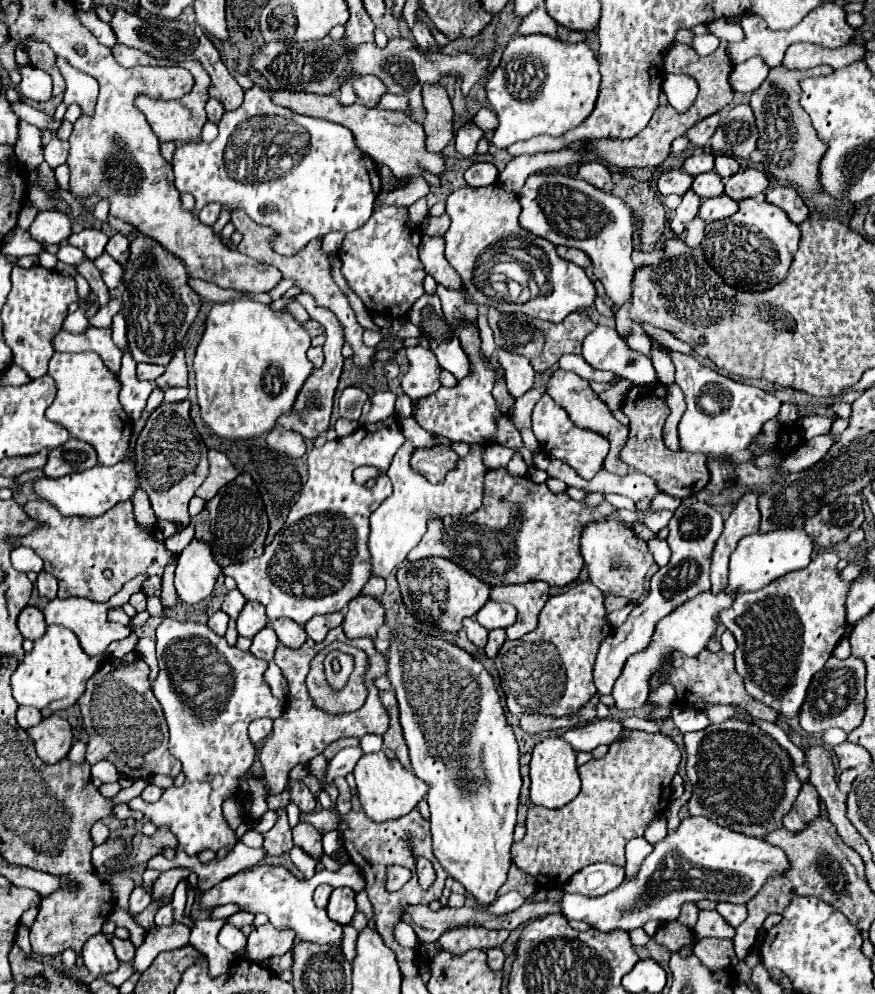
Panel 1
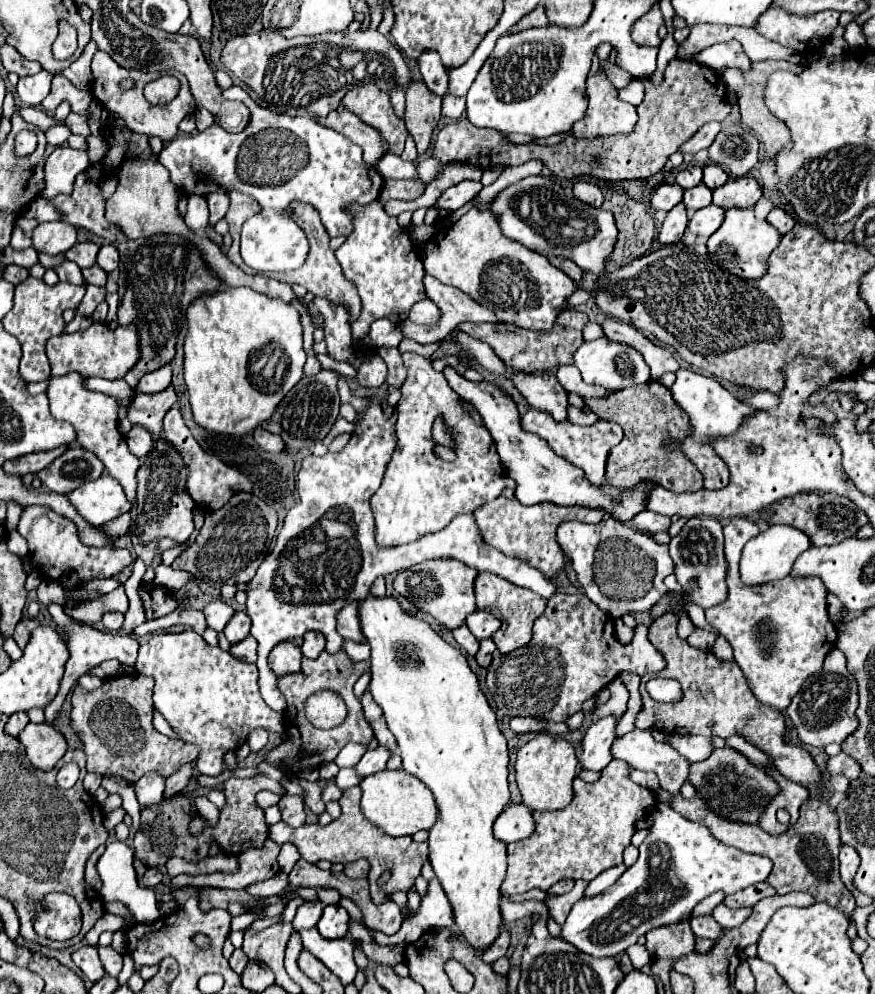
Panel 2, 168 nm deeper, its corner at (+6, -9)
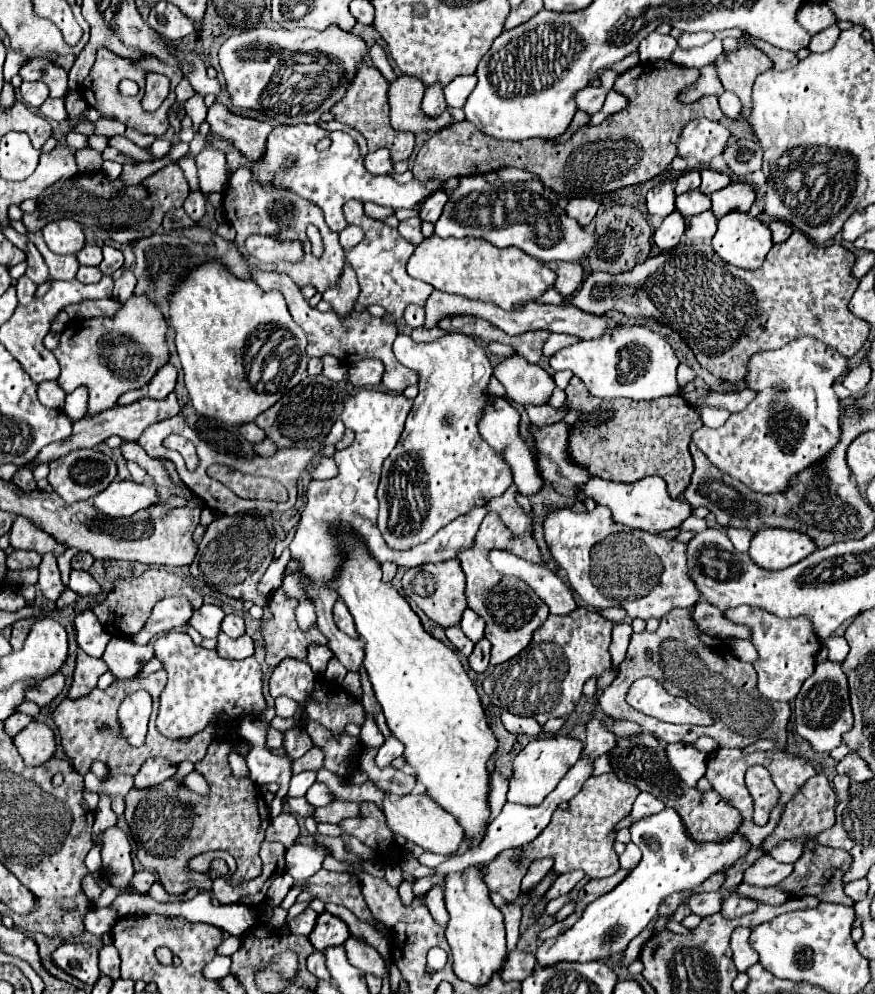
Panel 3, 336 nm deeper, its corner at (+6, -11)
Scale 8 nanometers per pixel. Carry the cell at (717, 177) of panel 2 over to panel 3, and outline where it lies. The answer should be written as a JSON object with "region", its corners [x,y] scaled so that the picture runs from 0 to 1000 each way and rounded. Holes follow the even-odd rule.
{"region":[[[807,170],[807,172],[800,172],[800,176],[802,176],[800,190],[807,196],[814,196],[816,192],[823,192],[825,188],[834,186],[834,176],[830,176],[830,174],[821,174],[821,172]]]}

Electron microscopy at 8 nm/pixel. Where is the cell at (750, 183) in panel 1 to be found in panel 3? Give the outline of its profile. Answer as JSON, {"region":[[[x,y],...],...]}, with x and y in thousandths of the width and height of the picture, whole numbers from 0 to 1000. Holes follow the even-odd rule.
{"region":[[[843,182],[843,184],[834,184],[832,188],[814,194],[811,200],[814,200],[814,212],[823,220],[834,212],[850,212],[853,214],[862,204],[864,194],[857,184]]]}

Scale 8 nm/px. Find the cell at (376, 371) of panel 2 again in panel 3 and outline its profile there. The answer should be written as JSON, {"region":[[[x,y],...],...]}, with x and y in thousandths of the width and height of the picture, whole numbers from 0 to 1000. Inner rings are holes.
{"region":[[[432,361],[409,363],[398,369],[398,383],[405,389],[430,389],[439,377],[439,367]]]}

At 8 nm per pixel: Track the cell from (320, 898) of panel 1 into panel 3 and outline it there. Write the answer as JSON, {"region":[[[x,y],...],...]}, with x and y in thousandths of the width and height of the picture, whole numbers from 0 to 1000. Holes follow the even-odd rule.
{"region":[[[347,914],[343,921],[338,921],[336,925],[331,925],[331,937],[336,939],[336,941],[354,941],[357,939],[357,935],[359,935],[359,931],[361,931],[361,923],[363,923],[363,919],[359,916],[359,914]]]}

